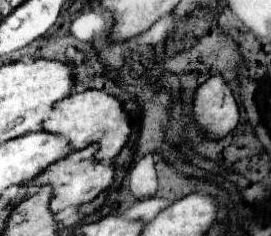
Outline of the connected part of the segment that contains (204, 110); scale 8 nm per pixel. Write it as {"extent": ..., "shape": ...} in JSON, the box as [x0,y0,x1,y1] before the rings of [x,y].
{"extent":[193,75,239,141],"shape":[[[221,75],[209,77],[193,95],[193,117],[211,141],[223,139],[239,123],[239,107]]]}

